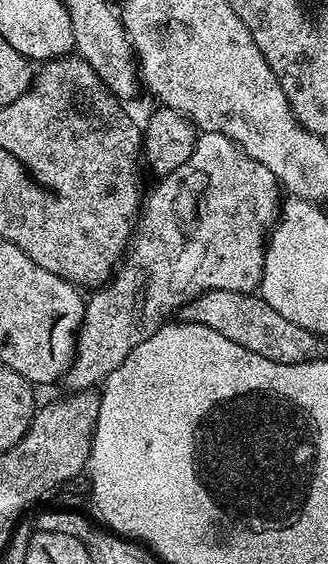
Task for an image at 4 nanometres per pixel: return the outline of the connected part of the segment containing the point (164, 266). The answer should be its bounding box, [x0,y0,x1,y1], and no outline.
[63,132,283,390]

